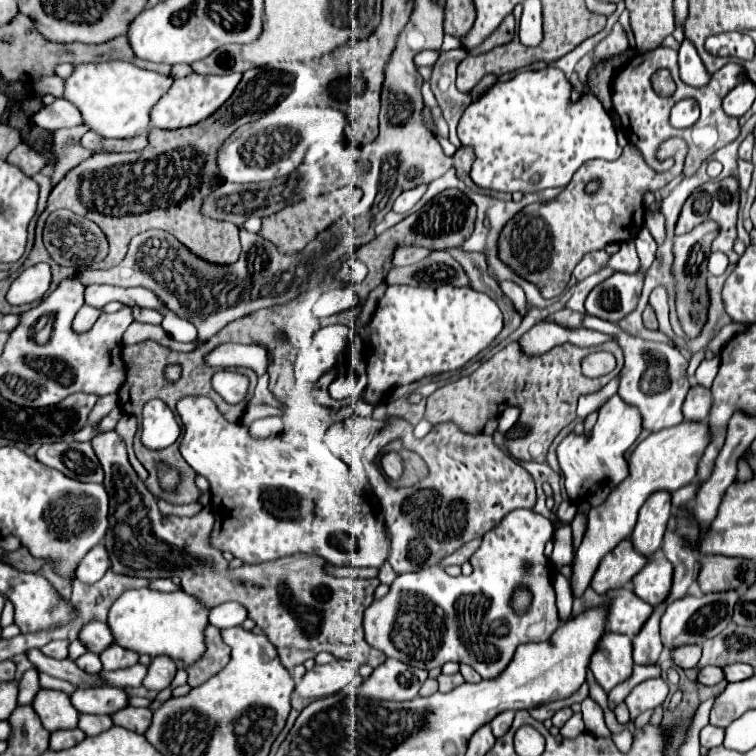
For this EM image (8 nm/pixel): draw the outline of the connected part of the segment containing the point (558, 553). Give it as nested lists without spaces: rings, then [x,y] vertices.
[[[570,526],[556,530],[552,554],[554,554],[554,568],[556,570],[572,564],[572,532],[570,532]]]

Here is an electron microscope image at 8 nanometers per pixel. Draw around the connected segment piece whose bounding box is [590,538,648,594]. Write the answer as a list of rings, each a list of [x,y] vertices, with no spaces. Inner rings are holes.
[[[626,538],[602,558],[590,586],[598,594],[606,594],[612,588],[628,586],[628,582],[646,566],[646,562],[648,558],[636,552],[632,542]]]

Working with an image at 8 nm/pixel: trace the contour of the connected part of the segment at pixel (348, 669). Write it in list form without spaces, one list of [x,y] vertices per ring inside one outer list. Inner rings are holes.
[[[336,660],[324,666],[314,666],[304,674],[302,682],[296,686],[296,692],[304,698],[332,696],[344,690],[344,686],[348,686],[356,674],[358,664],[352,660]]]

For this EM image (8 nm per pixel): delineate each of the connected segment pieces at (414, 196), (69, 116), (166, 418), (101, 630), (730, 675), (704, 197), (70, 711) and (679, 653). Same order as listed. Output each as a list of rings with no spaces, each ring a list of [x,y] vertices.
[[[418,186],[416,190],[408,190],[408,192],[402,192],[398,198],[396,198],[396,202],[394,202],[394,212],[408,212],[418,200],[420,200],[420,196],[426,192],[426,186]]]
[[[56,98],[52,104],[42,106],[34,116],[32,122],[44,130],[58,130],[58,128],[68,128],[68,126],[78,126],[82,124],[80,112],[72,108],[68,100]]]
[[[150,400],[142,410],[140,420],[140,442],[150,450],[162,450],[174,444],[180,436],[180,424],[176,422],[172,410],[160,402]]]
[[[90,620],[88,624],[84,624],[82,630],[80,630],[80,634],[78,634],[78,640],[80,640],[90,652],[96,652],[96,654],[100,654],[100,650],[108,648],[108,646],[114,642],[108,624],[98,622],[98,620]]]
[[[744,664],[724,666],[722,670],[724,670],[724,680],[726,680],[726,682],[738,682],[738,680],[744,680],[744,678],[754,676],[752,666],[744,666]]]
[[[734,178],[718,180],[718,182],[706,182],[704,186],[698,186],[686,204],[680,210],[674,234],[684,234],[692,230],[696,224],[714,220],[718,224],[718,236],[712,240],[712,252],[720,250],[730,258],[730,264],[738,262],[738,254],[734,252],[734,240],[736,240],[736,214],[738,214],[738,182]]]
[[[40,688],[32,700],[34,712],[40,716],[46,730],[56,728],[76,728],[78,710],[70,704],[70,698],[62,690]]]
[[[678,646],[670,650],[670,658],[680,668],[696,668],[700,660],[700,646]]]

